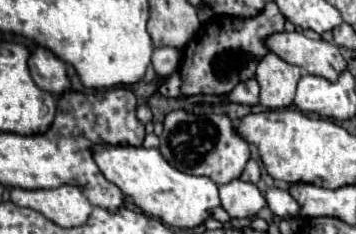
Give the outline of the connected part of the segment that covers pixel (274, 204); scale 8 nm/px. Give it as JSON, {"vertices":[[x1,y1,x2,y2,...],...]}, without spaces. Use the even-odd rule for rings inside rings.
{"vertices":[[271,188,265,194,265,200,271,208,273,214,277,214,279,218,297,218,299,216,299,204,293,200,293,196,287,190,281,188]]}

